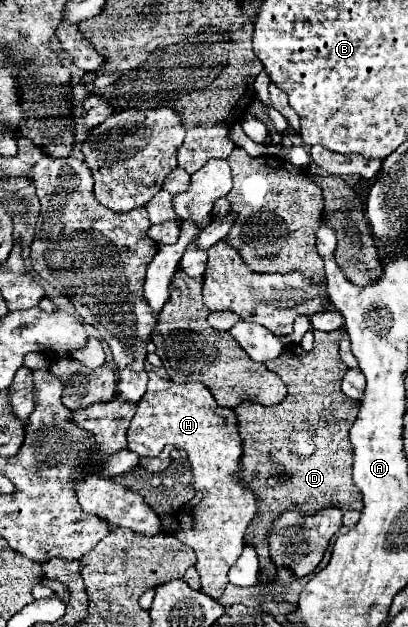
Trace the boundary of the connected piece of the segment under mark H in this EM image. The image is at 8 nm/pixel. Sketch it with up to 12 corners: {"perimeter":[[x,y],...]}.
{"perimeter":[[151,370],[127,448],[187,452],[193,500],[171,534],[217,600],[257,496],[237,416],[205,384]]}

